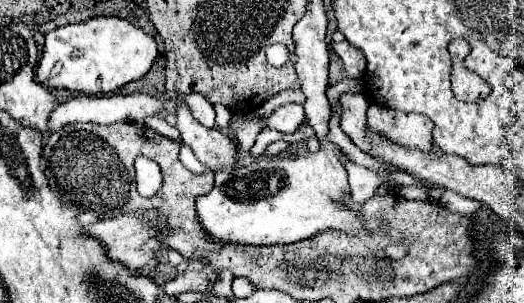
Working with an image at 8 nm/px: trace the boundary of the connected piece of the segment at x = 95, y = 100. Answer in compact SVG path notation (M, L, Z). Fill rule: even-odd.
M134 93L132 95L74 95L70 97L66 103L62 103L56 111L52 111L50 115L50 121L48 121L48 129L50 131L56 131L68 123L76 123L76 121L86 121L86 123L98 123L98 125L108 125L108 123L114 123L114 121L132 121L132 123L142 123L144 117L154 117L156 111L160 109L168 109L172 111L174 109L174 103L172 101L160 101L156 97L150 97L148 94Z

